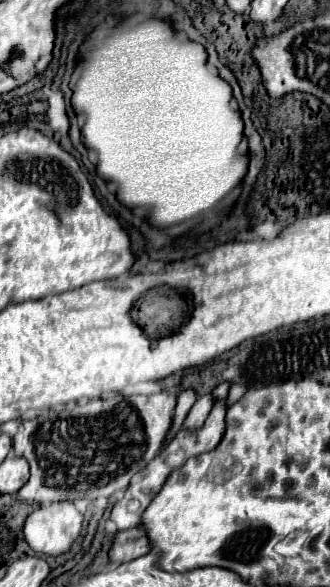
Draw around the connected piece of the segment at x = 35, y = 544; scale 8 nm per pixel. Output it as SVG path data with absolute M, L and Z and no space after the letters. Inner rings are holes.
M52 503L26 519L24 537L34 553L58 557L72 549L80 537L82 521L82 513L72 503Z

